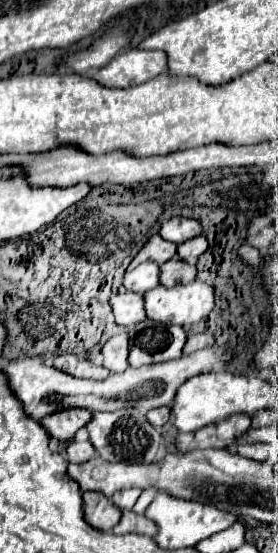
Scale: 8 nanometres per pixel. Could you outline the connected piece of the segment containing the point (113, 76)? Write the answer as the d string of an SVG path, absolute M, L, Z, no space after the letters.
M131 49L101 67L93 79L105 87L131 87L167 71L167 53Z

